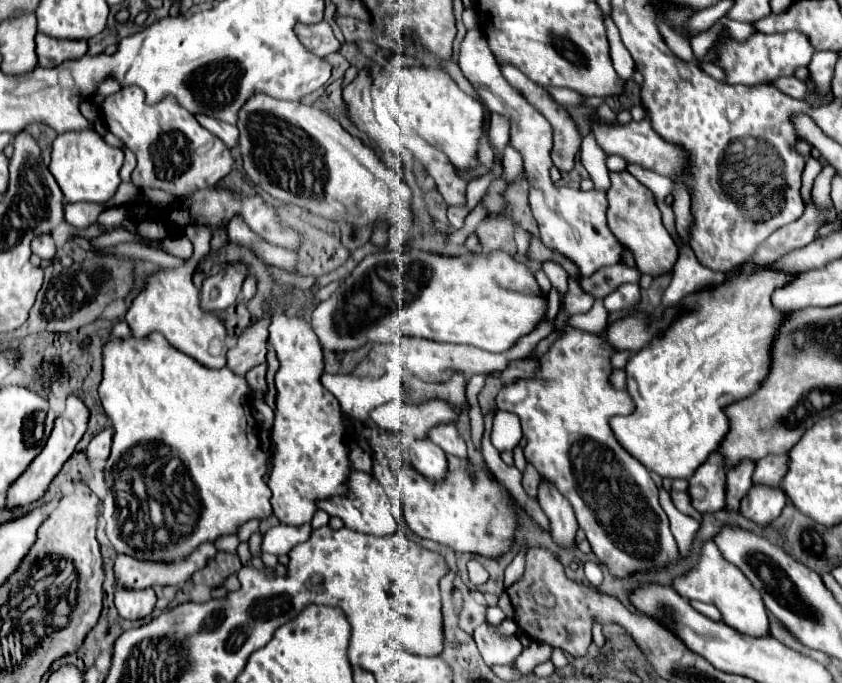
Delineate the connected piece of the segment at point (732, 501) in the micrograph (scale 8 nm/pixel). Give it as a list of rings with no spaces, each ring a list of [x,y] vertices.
[[[742,461],[738,467],[728,471],[728,475],[726,475],[726,505],[724,505],[726,511],[738,511],[740,509],[742,497],[752,487],[754,467],[756,465],[750,461]]]

